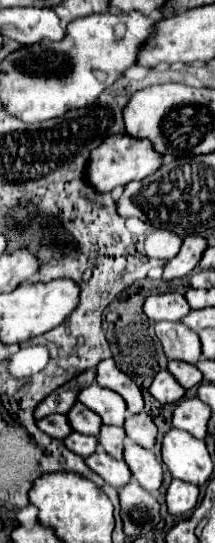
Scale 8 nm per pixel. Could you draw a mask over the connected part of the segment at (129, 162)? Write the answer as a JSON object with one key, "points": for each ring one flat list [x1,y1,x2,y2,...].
{"points":[[126,134,108,136,94,152,90,152,90,164,86,168,86,182,96,192,110,192,116,186,124,186,130,180,142,180,162,166,162,156,152,148,148,140,134,140]]}

